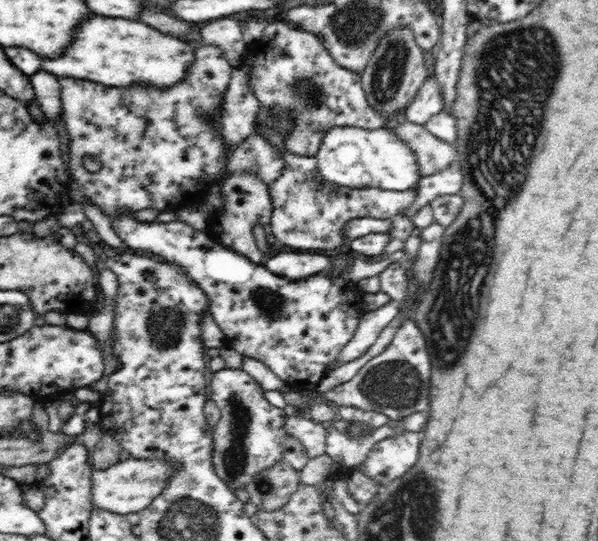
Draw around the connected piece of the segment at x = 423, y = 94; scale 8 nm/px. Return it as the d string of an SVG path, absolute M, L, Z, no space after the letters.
M430 71L412 102L406 108L403 108L399 118L425 125L435 114L443 111L443 104L439 80L436 80Z

